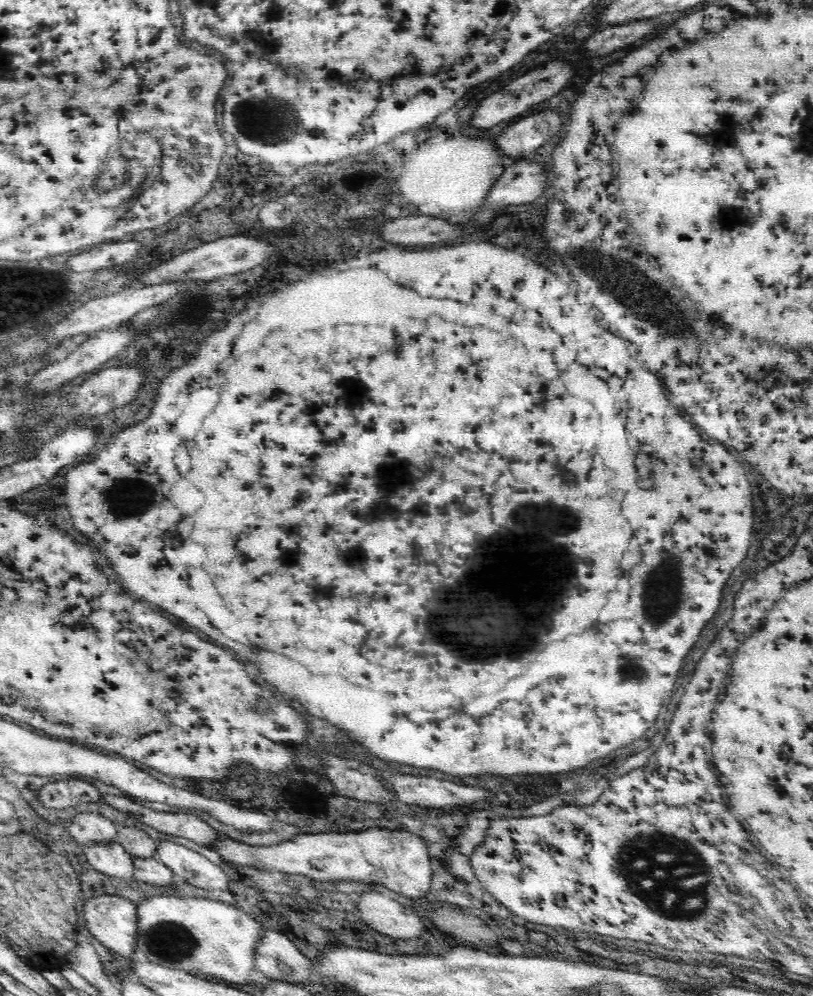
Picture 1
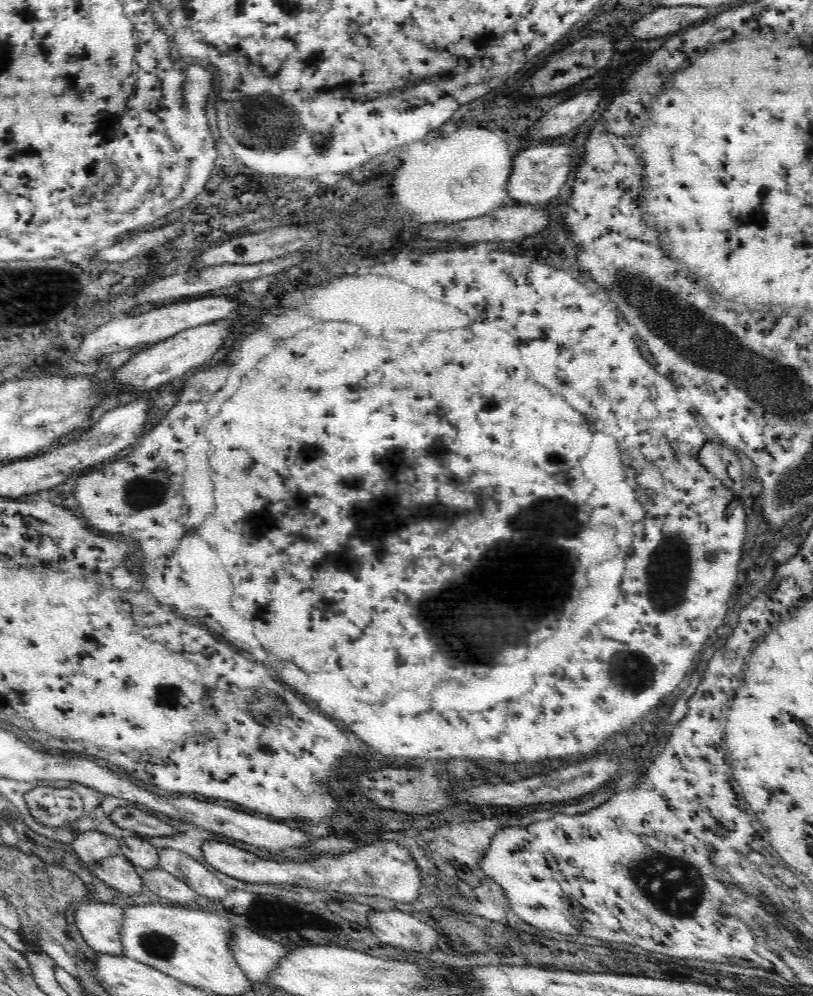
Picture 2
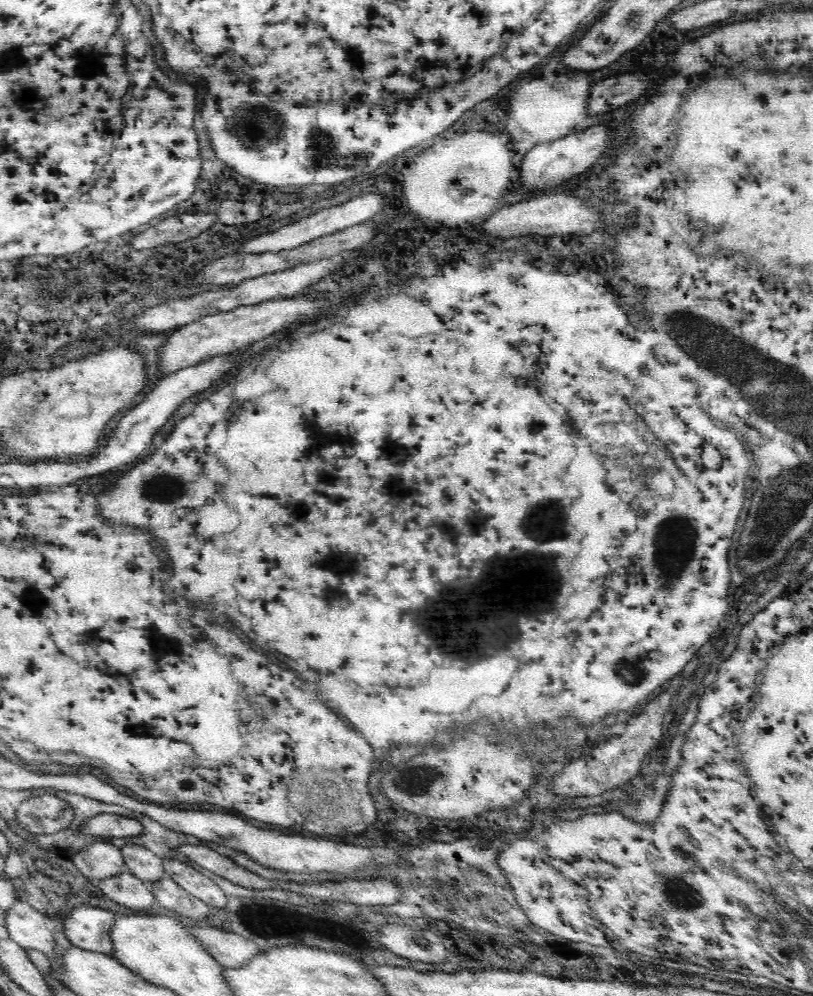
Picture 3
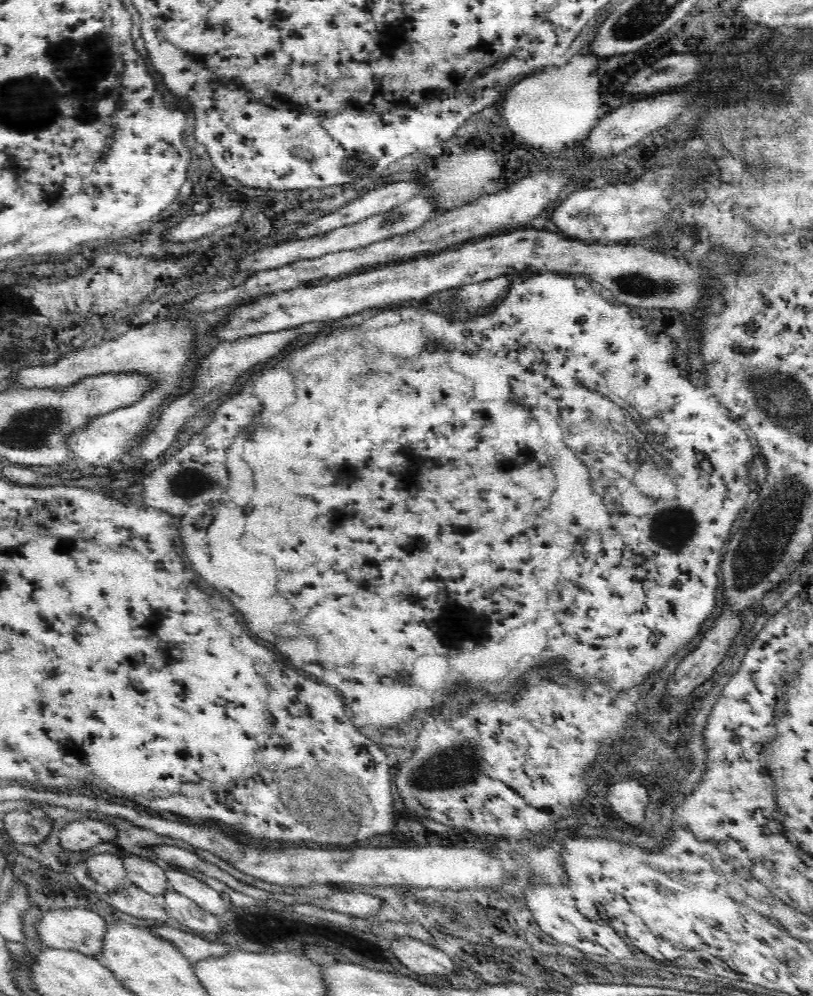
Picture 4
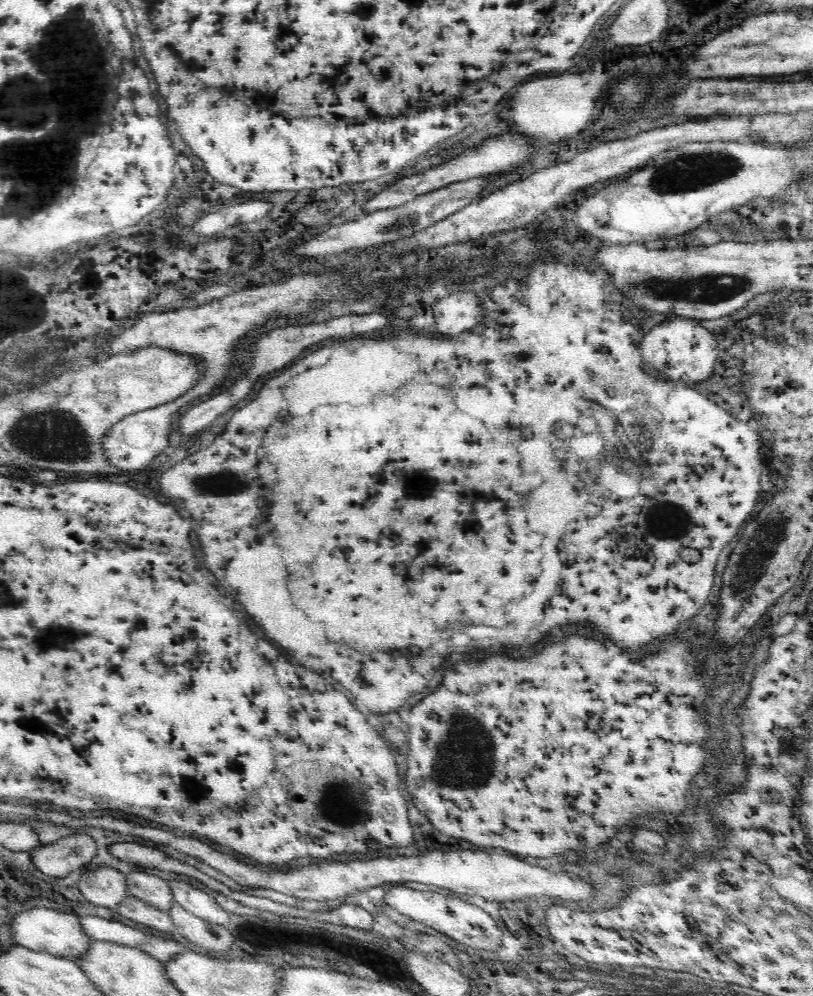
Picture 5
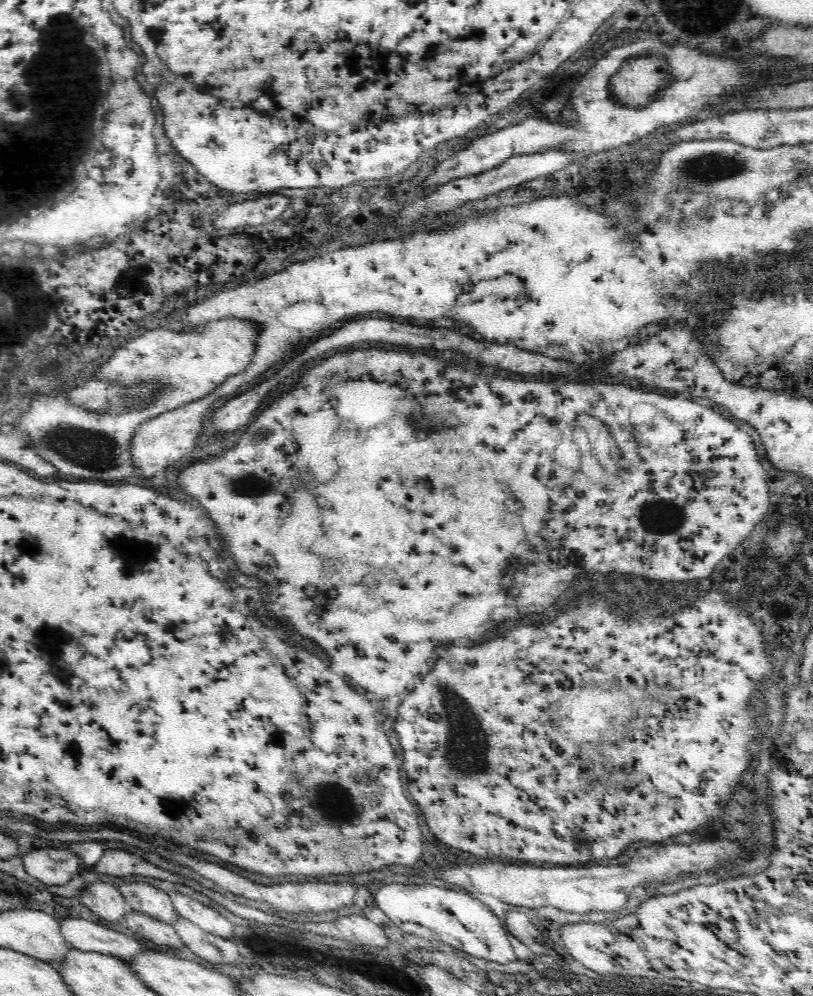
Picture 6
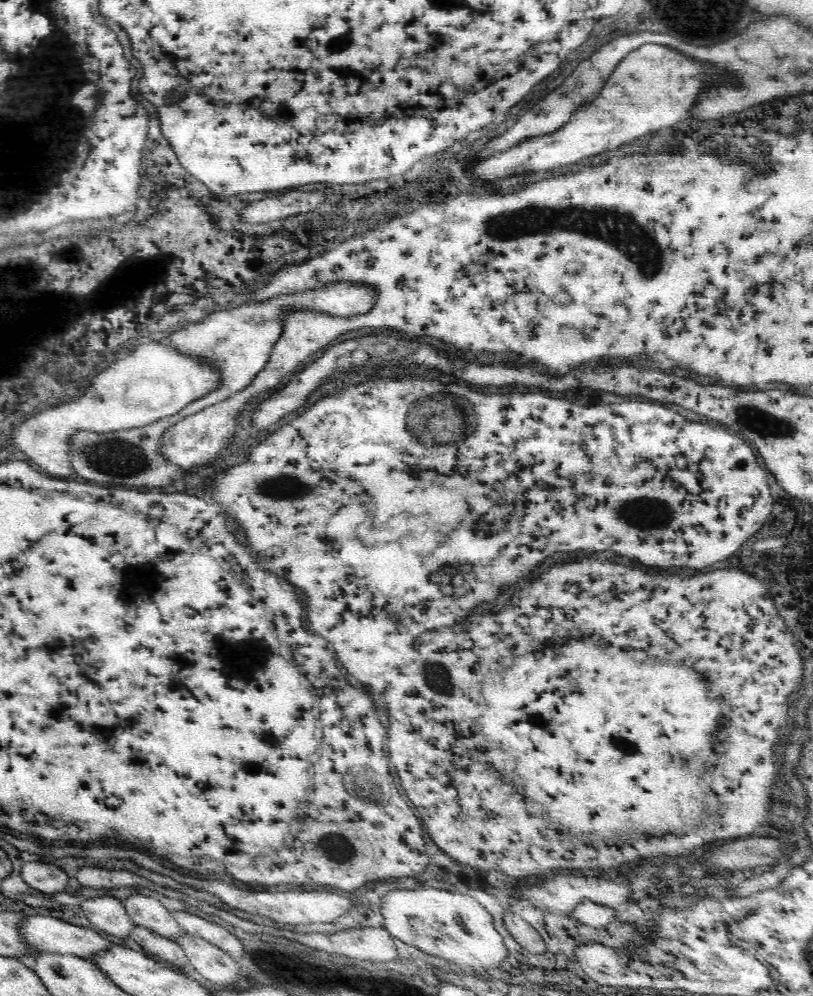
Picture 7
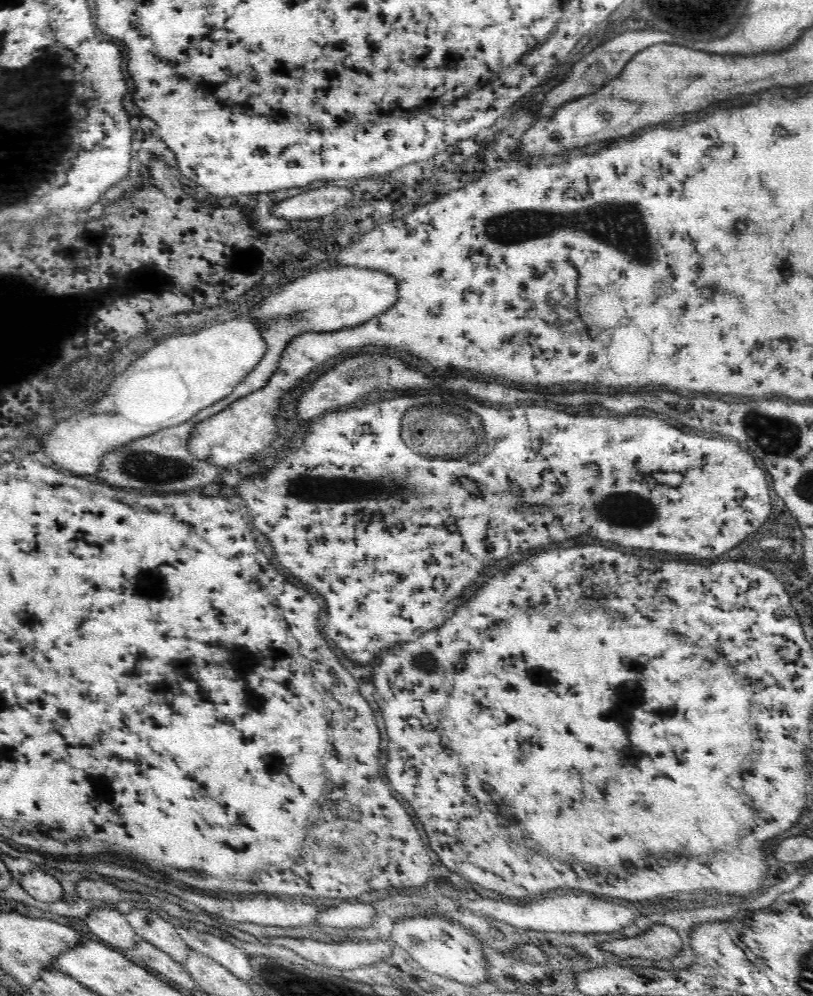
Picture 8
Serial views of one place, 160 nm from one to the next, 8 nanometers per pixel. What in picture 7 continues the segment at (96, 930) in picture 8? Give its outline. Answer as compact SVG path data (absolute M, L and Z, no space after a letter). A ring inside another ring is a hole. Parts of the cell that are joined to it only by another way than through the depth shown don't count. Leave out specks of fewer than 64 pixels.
M112 896L86 900L81 909L94 928L118 939L129 938L135 928L123 902Z

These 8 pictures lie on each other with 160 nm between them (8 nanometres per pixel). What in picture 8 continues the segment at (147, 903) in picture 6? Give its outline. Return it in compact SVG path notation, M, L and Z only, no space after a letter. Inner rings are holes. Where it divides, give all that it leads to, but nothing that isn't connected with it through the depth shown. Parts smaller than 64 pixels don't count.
M132 910L125 918L140 940L154 945L158 951L166 952L175 962L185 966L190 949L172 924L144 910Z

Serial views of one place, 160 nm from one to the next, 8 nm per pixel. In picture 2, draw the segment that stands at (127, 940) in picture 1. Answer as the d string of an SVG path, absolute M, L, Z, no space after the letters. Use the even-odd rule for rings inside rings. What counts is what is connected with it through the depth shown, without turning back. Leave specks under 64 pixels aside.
M92 902L76 910L76 926L90 950L108 955L121 955L121 929L125 910L114 904Z

